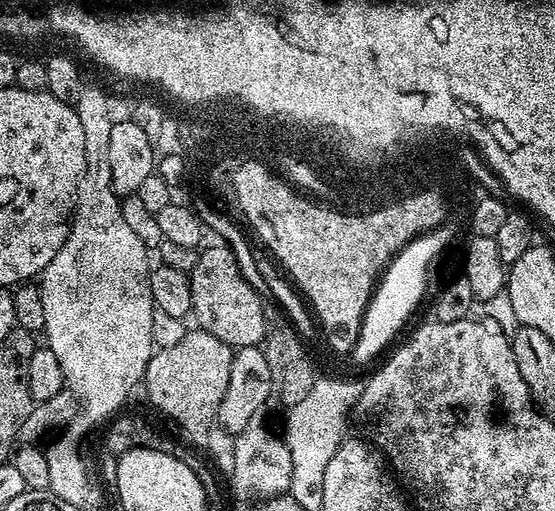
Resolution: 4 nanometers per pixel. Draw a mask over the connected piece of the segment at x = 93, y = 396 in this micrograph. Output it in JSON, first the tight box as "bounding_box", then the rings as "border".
{"bounding_box":[38,86,154,490],"border":[[[84,86],[80,90],[74,107],[78,114],[78,122],[82,122],[84,141],[86,141],[86,170],[84,181],[80,184],[80,195],[76,202],[76,211],[70,217],[70,231],[62,250],[54,254],[50,266],[46,266],[39,277],[38,285],[41,292],[42,305],[45,310],[45,326],[42,331],[46,347],[54,350],[58,362],[62,366],[62,374],[67,391],[73,392],[78,401],[78,418],[73,420],[55,437],[49,448],[46,448],[48,465],[50,466],[50,490],[58,490],[58,480],[76,480],[90,478],[82,474],[74,474],[74,466],[66,464],[85,464],[78,462],[82,455],[80,439],[84,436],[84,428],[92,428],[95,424],[115,417],[120,408],[128,400],[132,391],[137,391],[143,381],[144,371],[150,362],[154,345],[150,334],[152,321],[152,299],[148,285],[149,249],[138,240],[134,231],[126,226],[122,216],[121,197],[116,195],[110,182],[110,130],[114,123],[112,104],[108,96],[100,88]]]}

